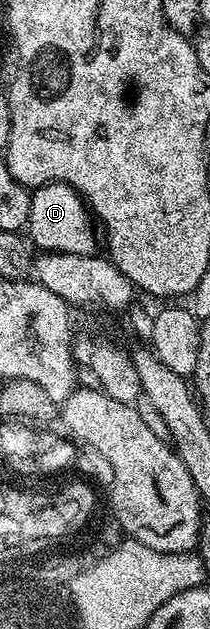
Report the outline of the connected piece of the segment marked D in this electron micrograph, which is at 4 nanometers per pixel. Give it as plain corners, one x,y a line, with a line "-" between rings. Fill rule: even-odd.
44,183
31,192
26,235
31,246
44,253
91,255
97,250
98,231
88,204
65,183

